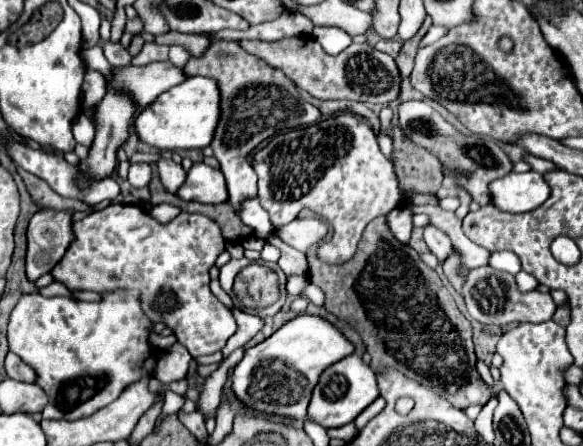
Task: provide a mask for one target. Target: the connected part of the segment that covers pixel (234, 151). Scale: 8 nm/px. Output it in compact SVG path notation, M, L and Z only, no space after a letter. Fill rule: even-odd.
M238 41L212 43L200 57L190 57L182 71L186 77L202 75L218 83L220 119L210 147L220 163L220 171L226 177L230 203L238 213L240 201L244 201L246 197L254 197L258 191L256 187L258 177L252 169L248 155L262 141L284 129L316 123L320 119L320 111L300 97L296 83L290 77L286 77L280 69L270 67L260 57L246 53ZM232 109L234 109L234 125L232 125Z

